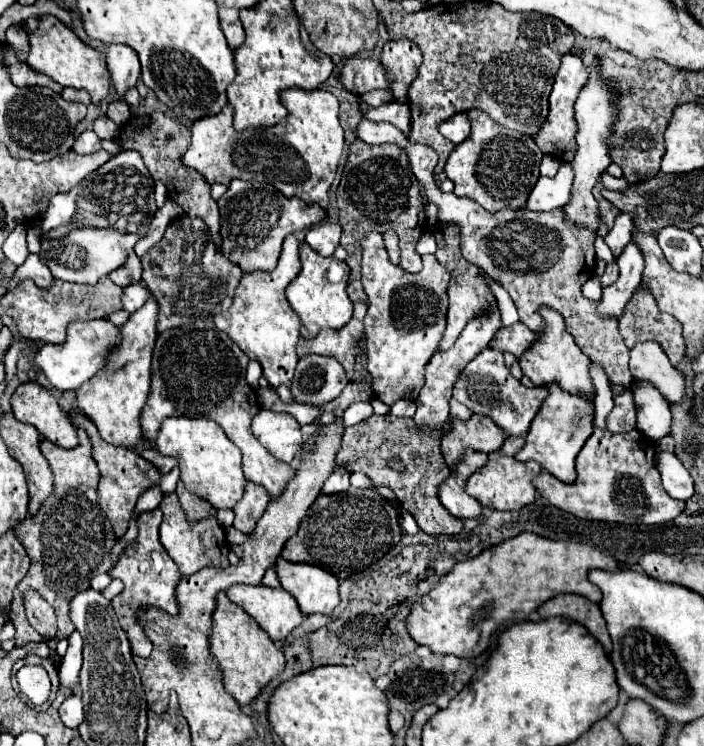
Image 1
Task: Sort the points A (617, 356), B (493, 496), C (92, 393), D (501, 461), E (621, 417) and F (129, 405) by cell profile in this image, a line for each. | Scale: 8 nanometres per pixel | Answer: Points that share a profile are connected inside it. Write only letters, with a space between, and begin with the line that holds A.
A
B D
C F
E

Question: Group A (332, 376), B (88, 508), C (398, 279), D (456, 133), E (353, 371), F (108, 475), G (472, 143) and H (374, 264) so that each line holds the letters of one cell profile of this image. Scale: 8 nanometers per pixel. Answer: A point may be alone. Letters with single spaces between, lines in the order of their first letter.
A
B
C H
D
E
F
G

